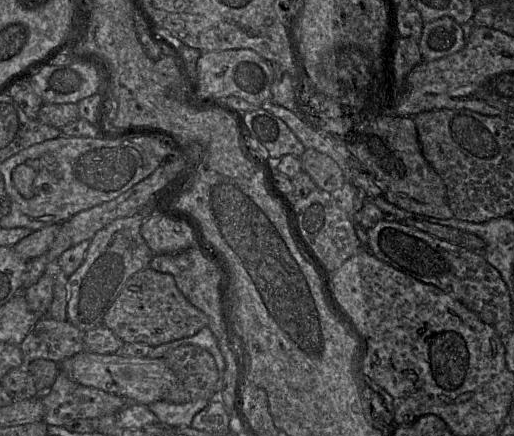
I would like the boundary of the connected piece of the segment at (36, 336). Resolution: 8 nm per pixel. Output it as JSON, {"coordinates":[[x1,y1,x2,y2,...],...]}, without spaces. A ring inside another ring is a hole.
{"coordinates":[[43,316,19,345,24,365,40,358,61,363,85,351,84,333,68,320,57,321]]}

